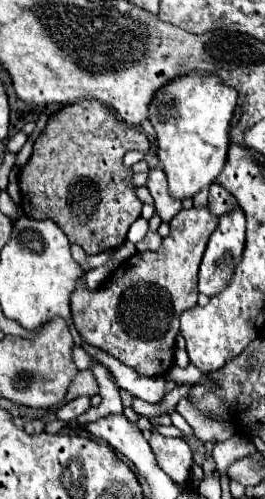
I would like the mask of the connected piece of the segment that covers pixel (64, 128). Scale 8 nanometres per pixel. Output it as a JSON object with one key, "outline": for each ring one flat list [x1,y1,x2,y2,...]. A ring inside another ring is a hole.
{"outline":[[81,100,81,102,75,102,75,104,69,104,69,106,61,108,57,114,53,114,53,116,49,118,45,130,41,132,41,136,39,136,39,138,35,140,35,144,33,144,33,154,31,154,29,162,21,168,21,174,19,174,21,204,19,204,19,206,21,206,23,214,29,216,29,218,37,218,37,220,45,220,45,218,47,218,47,220,57,222,57,226,59,226,61,230,65,230,65,236,69,238,69,242,81,246,81,248,85,250,85,254,89,254,89,256,101,254,101,252,111,250,111,248,119,248,119,246,125,242,125,238,127,238,129,226,141,216,141,206,143,206,143,204,139,202,139,198,135,196,135,188,127,184,127,180,133,176,133,174,131,174,131,168,121,166,121,158,125,156,127,150,149,150,149,140,147,140,147,136,145,136,143,132,139,132,137,128,129,128,125,122,121,122,121,120,113,114,113,110,109,110,105,104,101,104,101,102,97,102,97,100]]}

